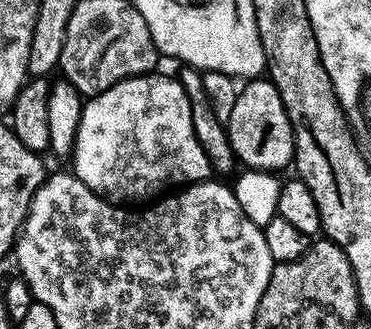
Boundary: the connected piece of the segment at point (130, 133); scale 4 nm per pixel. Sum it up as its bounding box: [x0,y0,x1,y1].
[71,75,210,202]

